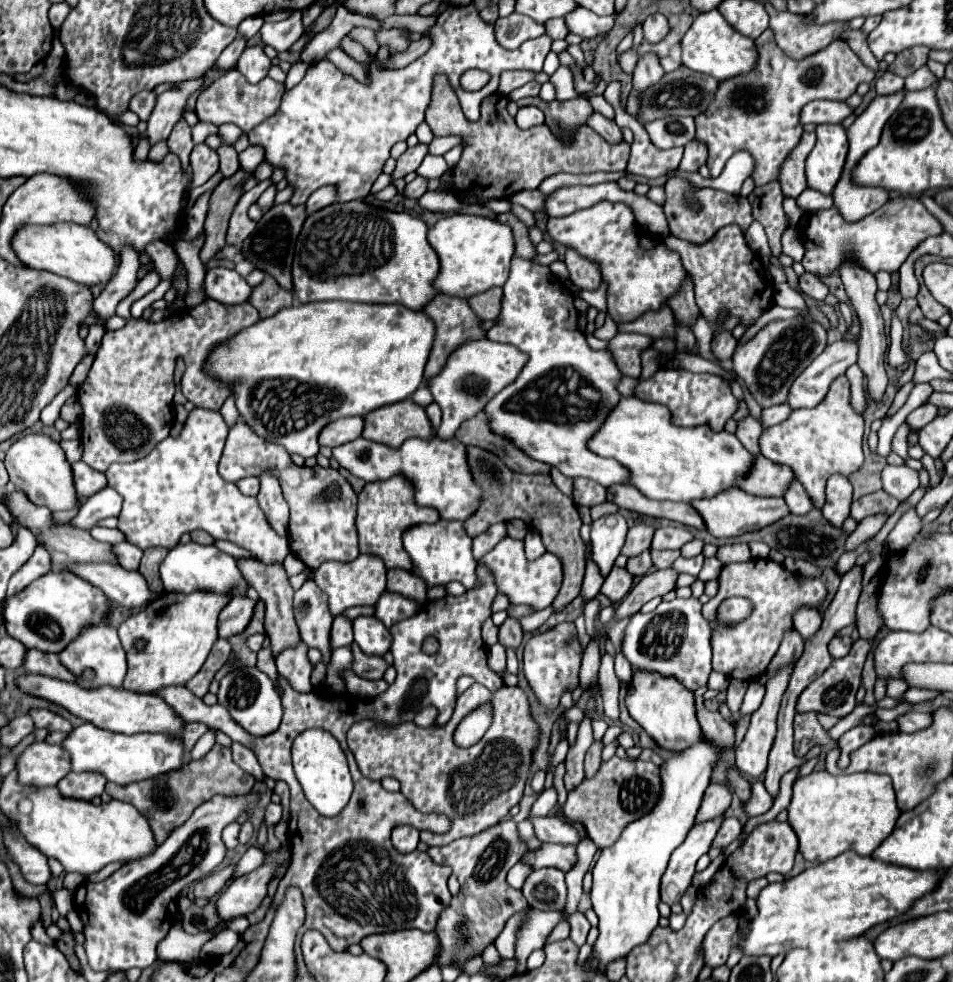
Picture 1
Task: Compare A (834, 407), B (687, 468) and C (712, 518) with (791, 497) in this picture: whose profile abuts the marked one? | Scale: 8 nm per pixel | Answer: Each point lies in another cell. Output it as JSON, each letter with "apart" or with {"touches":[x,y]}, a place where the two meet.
{"A":{"touches":[806,491]},"B":"apart","C":{"touches":[787,505]}}

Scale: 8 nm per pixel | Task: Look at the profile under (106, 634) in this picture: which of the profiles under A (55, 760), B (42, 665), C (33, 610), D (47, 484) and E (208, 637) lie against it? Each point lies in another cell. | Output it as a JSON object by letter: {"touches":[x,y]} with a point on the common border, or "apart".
{"A":"apart","B":{"touches":[66,668]},"C":{"touches":[81,633]},"D":"apart","E":{"touches":[126,656]}}

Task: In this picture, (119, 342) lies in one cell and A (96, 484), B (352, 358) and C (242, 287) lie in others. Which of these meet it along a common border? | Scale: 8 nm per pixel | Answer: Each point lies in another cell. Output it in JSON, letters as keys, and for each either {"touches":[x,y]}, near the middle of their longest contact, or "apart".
{"A":{"touches":[91,466]},"B":{"touches":[213,347]},"C":{"touches":[226,304]}}

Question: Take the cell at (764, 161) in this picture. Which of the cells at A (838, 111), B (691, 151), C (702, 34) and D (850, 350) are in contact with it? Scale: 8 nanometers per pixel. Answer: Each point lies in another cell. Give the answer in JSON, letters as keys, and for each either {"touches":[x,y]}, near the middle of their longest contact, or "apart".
{"A":{"touches":[814,100]},"B":{"touches":[706,148]},"C":{"touches":[747,73]},"D":"apart"}

